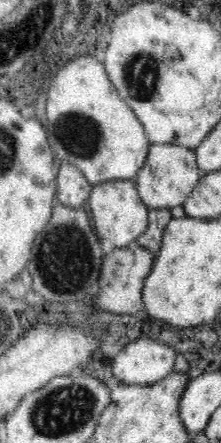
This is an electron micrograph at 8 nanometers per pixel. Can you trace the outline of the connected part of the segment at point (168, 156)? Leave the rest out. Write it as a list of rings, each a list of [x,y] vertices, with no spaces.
[[[151,145],[148,153],[133,179],[140,200],[148,209],[171,209],[182,205],[191,192],[196,188],[203,173],[196,165],[194,149],[187,149],[179,145]]]

